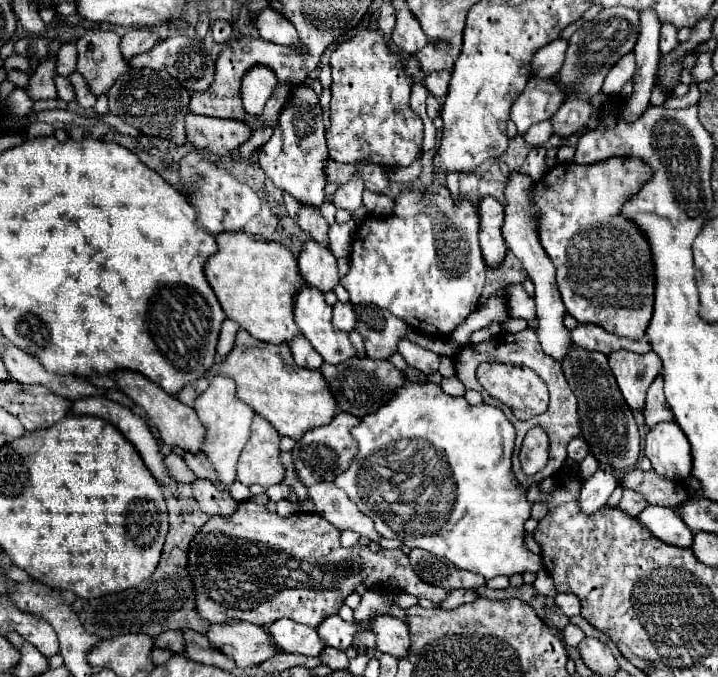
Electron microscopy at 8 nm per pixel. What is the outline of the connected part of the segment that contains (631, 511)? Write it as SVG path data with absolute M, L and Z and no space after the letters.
M624 489L622 499L620 499L620 503L618 503L618 509L622 509L622 511L624 511L626 515L630 515L630 517L636 517L646 505L648 505L648 503L646 503L646 499L644 499L642 495L638 495L638 493L632 491L632 489Z

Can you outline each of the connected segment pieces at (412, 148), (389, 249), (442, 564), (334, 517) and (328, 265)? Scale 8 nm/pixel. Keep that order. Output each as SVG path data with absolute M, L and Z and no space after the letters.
M358 31L352 39L342 41L332 57L332 101L330 101L330 127L326 131L328 153L340 163L370 161L384 169L410 167L422 157L422 137L424 125L422 119L410 107L410 87L412 77L406 75L402 61L388 49L386 39L380 31Z
M432 183L424 193L404 189L400 197L396 197L394 215L386 219L364 219L352 245L350 271L340 283L350 293L352 303L374 303L406 321L412 329L430 335L446 335L478 307L478 297L484 287L484 267L486 263L478 245L476 207L462 197L460 207L454 207L450 191L440 183Z
M412 549L410 551L410 565L414 567L416 575L422 577L426 583L442 587L442 589L474 589L486 583L486 579L478 573L470 573L464 569L454 567L448 559L442 559L430 551L424 549Z
M316 483L308 489L310 499L316 505L316 513L328 519L338 531L352 529L360 537L368 537L370 541L380 541L382 535L374 529L372 519L366 519L356 507L354 501L348 499L348 495L338 489L334 483Z
M306 241L302 245L300 257L298 257L298 269L304 281L310 287L320 289L322 293L332 291L338 285L338 267L336 257L328 247L322 247L316 241Z

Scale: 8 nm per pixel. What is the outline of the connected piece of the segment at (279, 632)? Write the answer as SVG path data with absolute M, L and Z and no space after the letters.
M278 619L278 623L268 625L266 631L270 639L274 639L274 645L284 653L316 657L326 647L320 643L316 629L308 629L306 625L294 623L292 619Z

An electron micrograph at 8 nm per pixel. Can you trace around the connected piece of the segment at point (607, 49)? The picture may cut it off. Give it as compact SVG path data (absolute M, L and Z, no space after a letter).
M612 7L598 13L596 19L584 23L568 41L568 51L562 69L556 75L556 83L564 91L564 101L560 109L552 115L550 123L554 129L554 135L566 139L574 135L576 131L584 129L590 121L590 115L594 111L592 99L594 95L602 93L602 83L608 71L634 49L634 43L638 39L638 11L626 9L626 7Z

